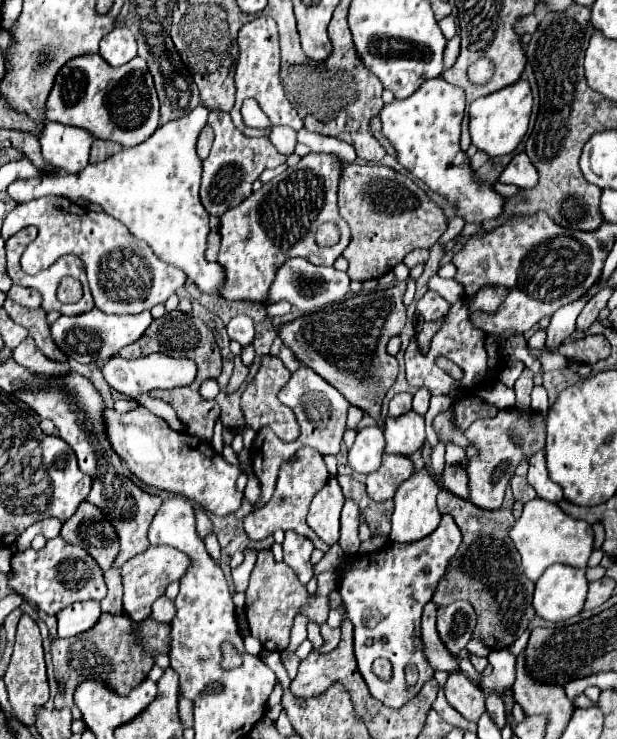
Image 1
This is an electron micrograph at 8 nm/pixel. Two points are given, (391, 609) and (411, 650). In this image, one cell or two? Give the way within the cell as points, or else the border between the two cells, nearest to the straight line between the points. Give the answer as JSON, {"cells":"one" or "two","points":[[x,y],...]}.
{"cells":"one","points":[[401,629]]}

